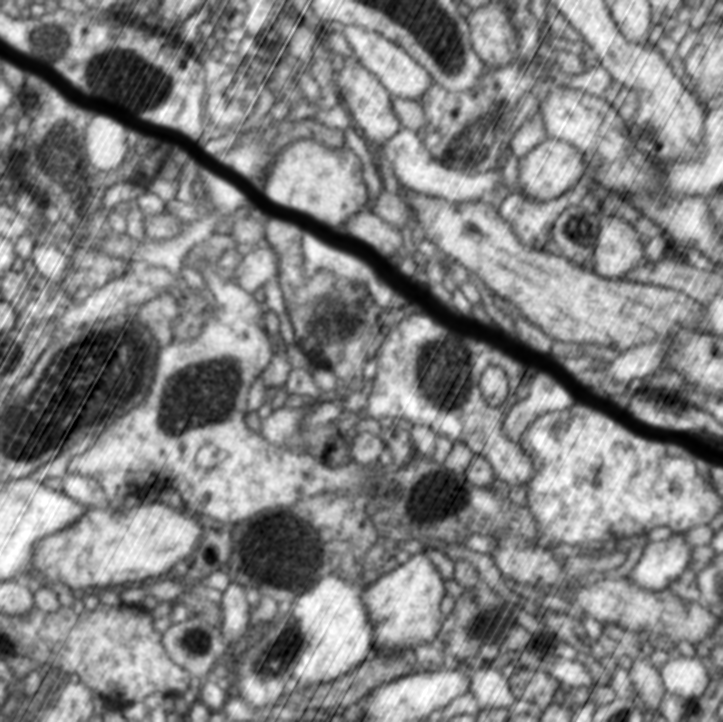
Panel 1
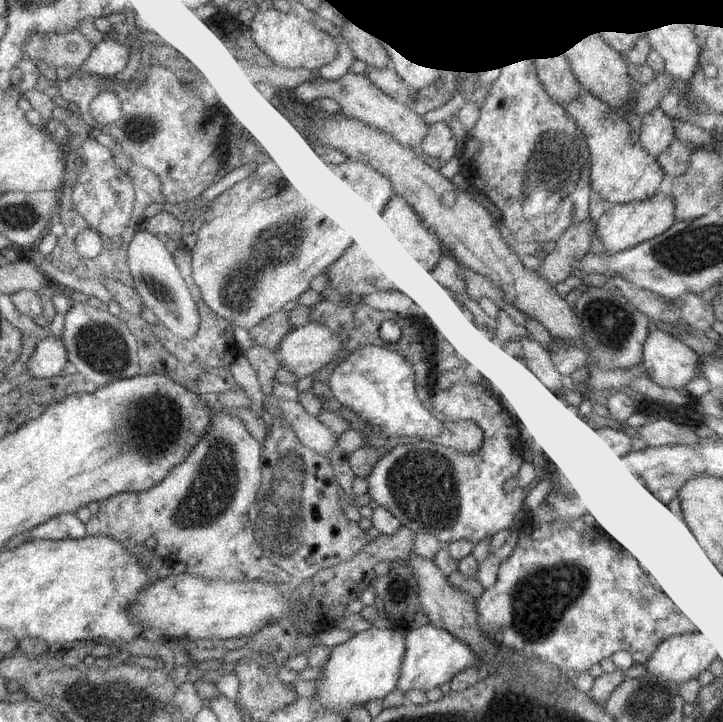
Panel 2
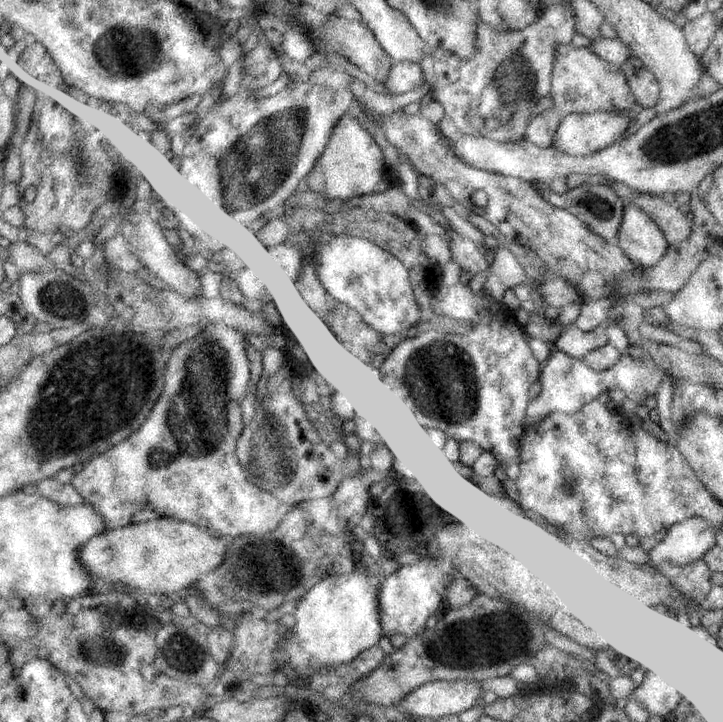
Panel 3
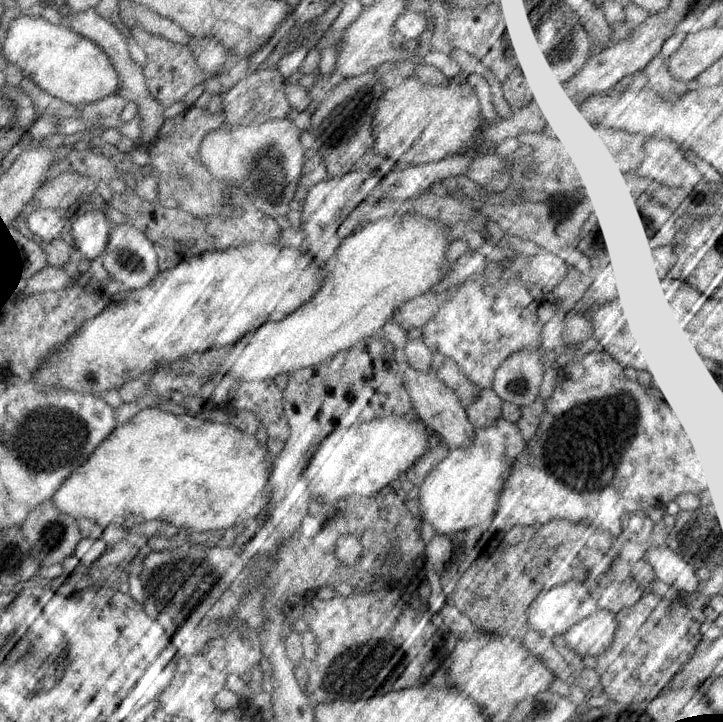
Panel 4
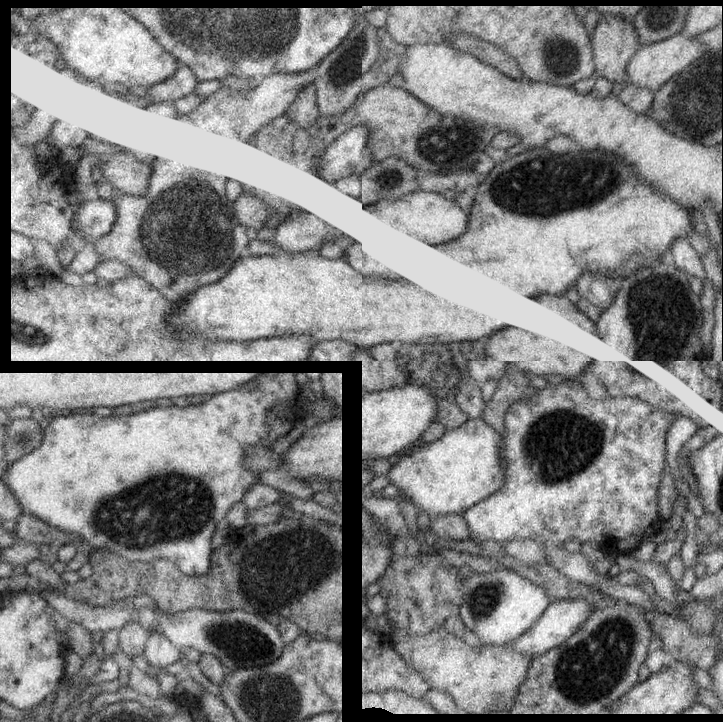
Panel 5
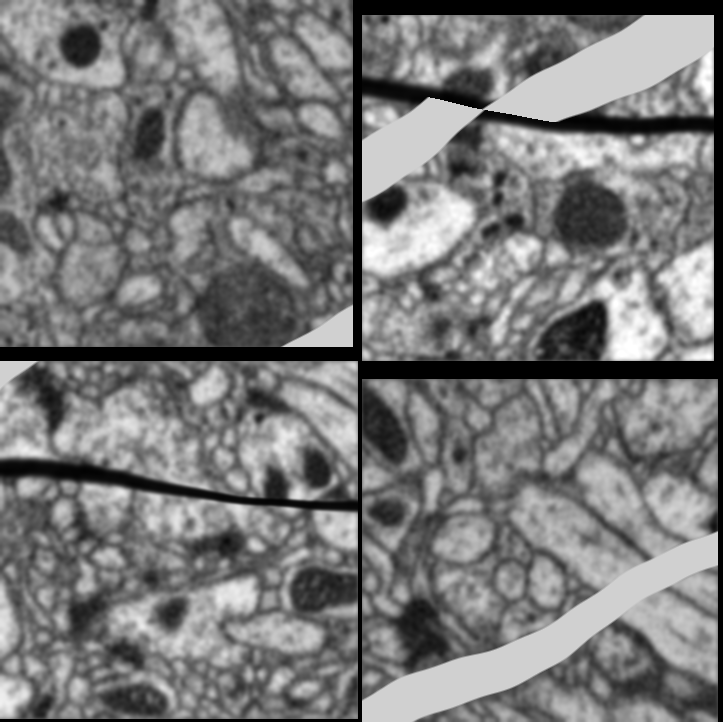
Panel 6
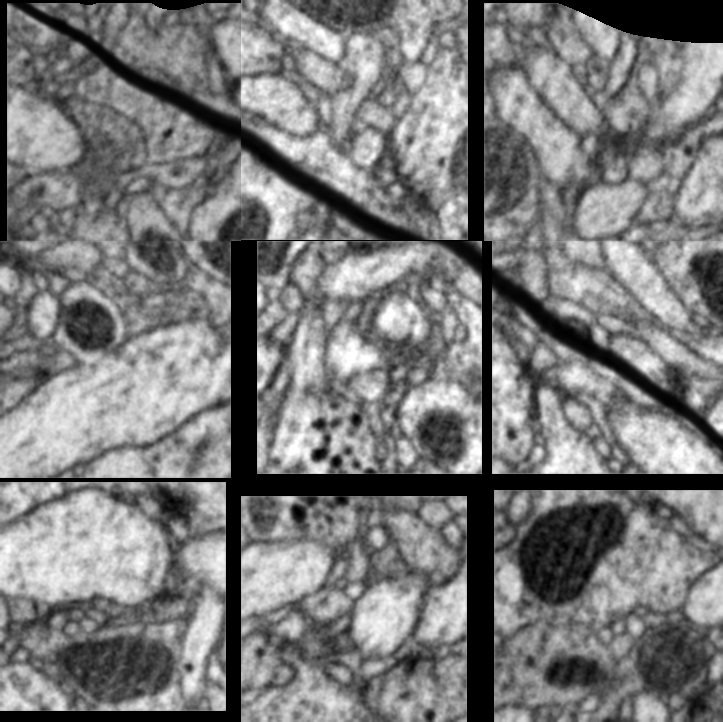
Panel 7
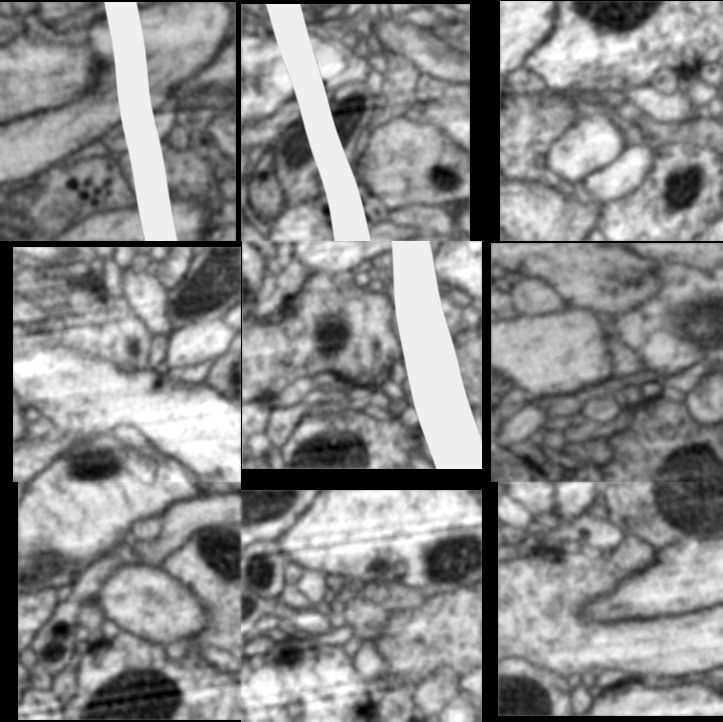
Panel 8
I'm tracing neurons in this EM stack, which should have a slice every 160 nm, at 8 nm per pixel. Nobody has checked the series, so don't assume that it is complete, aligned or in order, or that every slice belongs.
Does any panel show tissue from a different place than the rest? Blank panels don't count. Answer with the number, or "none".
none

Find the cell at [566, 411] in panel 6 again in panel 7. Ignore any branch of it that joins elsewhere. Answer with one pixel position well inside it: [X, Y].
[600, 35]

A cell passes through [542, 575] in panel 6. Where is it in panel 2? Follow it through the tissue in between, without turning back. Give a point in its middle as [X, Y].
[672, 363]

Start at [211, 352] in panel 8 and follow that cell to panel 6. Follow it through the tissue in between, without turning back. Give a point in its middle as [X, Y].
[463, 538]

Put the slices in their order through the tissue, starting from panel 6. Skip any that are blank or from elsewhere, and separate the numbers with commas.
6, 1, 3, 2, 7, 4, 8, 5

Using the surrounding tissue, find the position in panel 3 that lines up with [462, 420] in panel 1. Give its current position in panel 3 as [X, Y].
[463, 427]

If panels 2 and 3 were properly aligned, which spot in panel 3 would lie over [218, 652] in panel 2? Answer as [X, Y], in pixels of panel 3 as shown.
[221, 590]

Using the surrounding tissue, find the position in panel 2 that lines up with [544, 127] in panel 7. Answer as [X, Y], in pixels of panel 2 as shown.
[600, 123]

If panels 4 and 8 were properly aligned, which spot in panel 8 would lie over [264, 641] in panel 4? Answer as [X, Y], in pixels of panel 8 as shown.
[460, 695]

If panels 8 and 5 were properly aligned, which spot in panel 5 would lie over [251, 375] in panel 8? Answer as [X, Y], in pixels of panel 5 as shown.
[183, 602]

